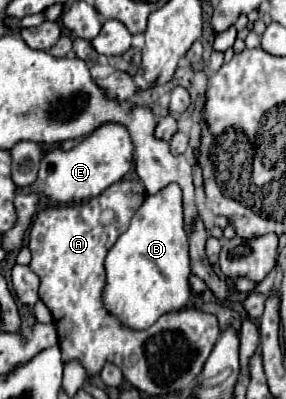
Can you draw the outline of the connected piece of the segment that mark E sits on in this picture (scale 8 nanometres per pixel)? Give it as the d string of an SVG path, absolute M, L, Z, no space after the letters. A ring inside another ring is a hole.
M103 123L91 135L81 139L73 149L63 151L55 147L47 151L47 155L43 155L41 159L37 181L25 187L23 191L25 193L43 191L49 201L59 203L71 203L71 199L83 201L99 195L109 185L123 179L131 167L133 167L133 141L127 127L121 123Z

